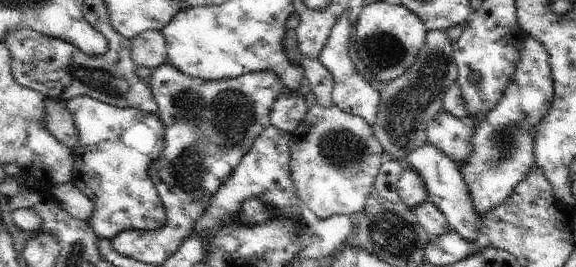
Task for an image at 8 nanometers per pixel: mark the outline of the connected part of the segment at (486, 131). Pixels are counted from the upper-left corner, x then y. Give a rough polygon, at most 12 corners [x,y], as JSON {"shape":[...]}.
{"shape":[[524,39],[518,70],[459,167],[479,216],[534,168],[553,101],[544,44]]}

